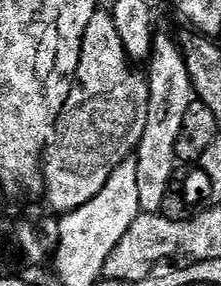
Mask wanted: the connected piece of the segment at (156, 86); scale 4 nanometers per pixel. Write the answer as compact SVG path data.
M157 33L152 46L152 57L147 60L146 78L150 89L150 105L146 117L146 133L136 146L134 158L138 169L138 201L141 212L159 213L162 201L166 201L173 186L172 174L176 171L178 160L176 146L178 133L182 133L182 121L186 118L186 109L194 101L190 73L186 73L186 61L180 52L179 42L164 33Z

